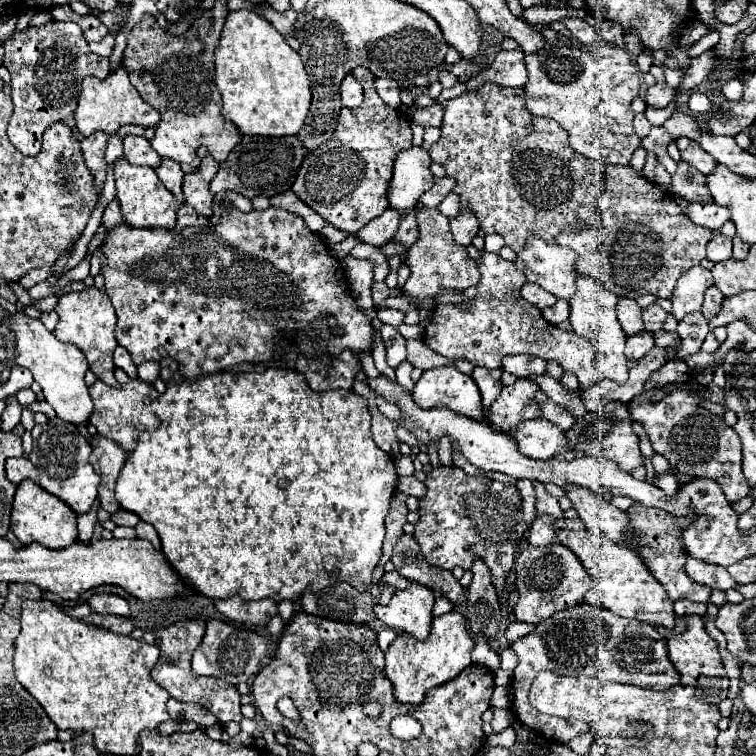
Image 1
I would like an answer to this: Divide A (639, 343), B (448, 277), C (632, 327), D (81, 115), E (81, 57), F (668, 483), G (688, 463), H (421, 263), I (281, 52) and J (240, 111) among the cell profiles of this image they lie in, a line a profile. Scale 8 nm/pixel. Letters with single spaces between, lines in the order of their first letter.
A
B H
C
D
E
F
G
I J

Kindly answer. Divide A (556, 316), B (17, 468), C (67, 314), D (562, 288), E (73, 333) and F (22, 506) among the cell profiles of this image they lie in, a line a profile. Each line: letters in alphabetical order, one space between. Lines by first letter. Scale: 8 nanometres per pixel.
A
B
C E
D
F

